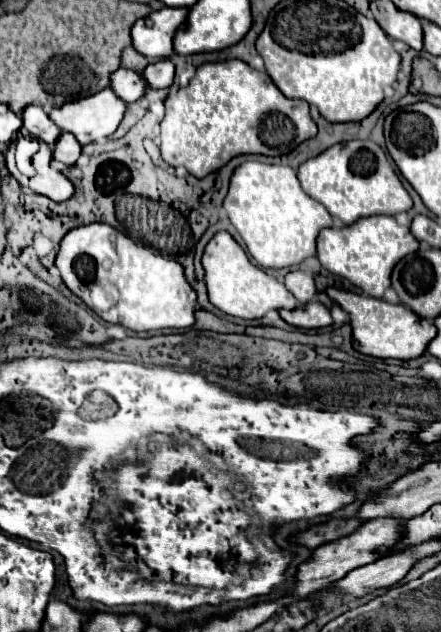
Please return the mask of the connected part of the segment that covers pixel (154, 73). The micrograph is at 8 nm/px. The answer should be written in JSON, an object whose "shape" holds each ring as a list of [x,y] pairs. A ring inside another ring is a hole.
{"shape":[[[159,60],[155,64],[149,64],[143,74],[147,76],[147,84],[151,84],[151,88],[169,88],[173,84],[175,64],[169,60]]]}

